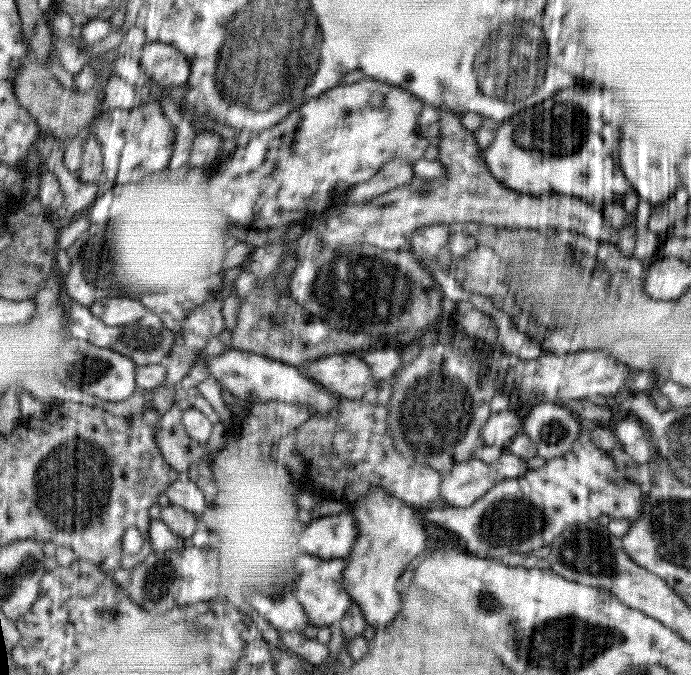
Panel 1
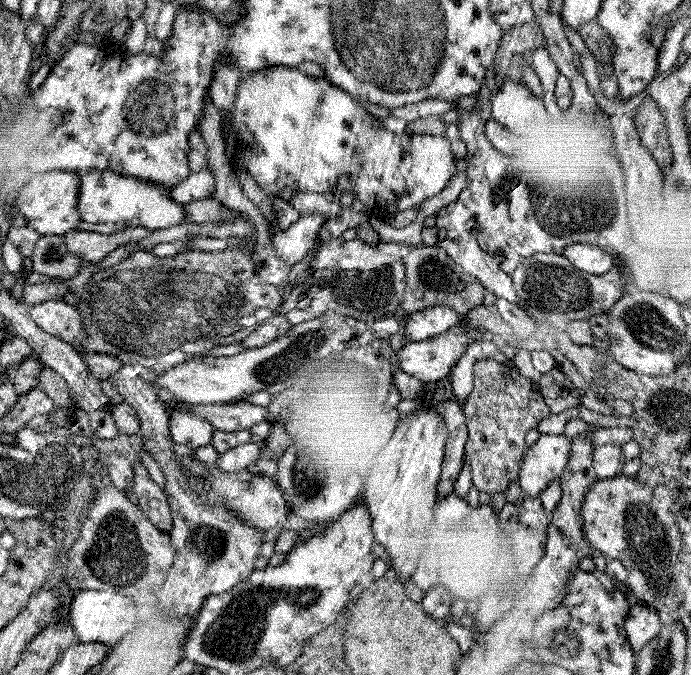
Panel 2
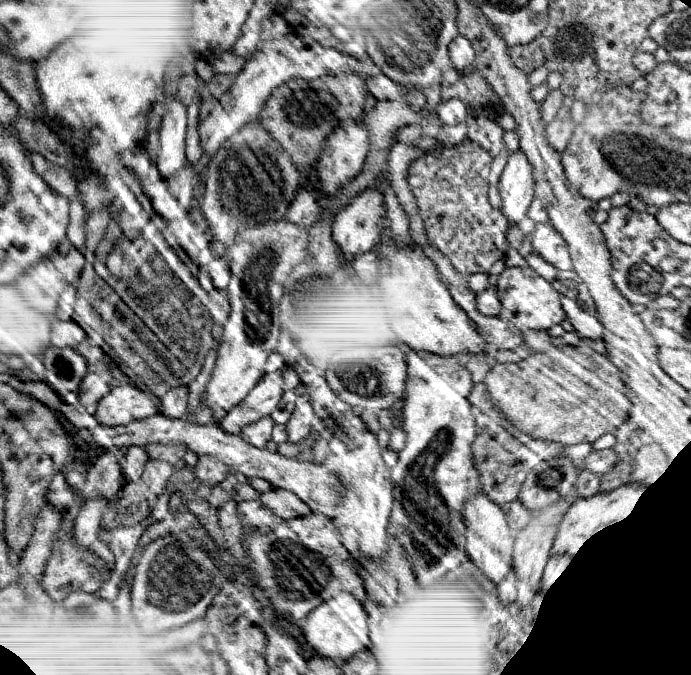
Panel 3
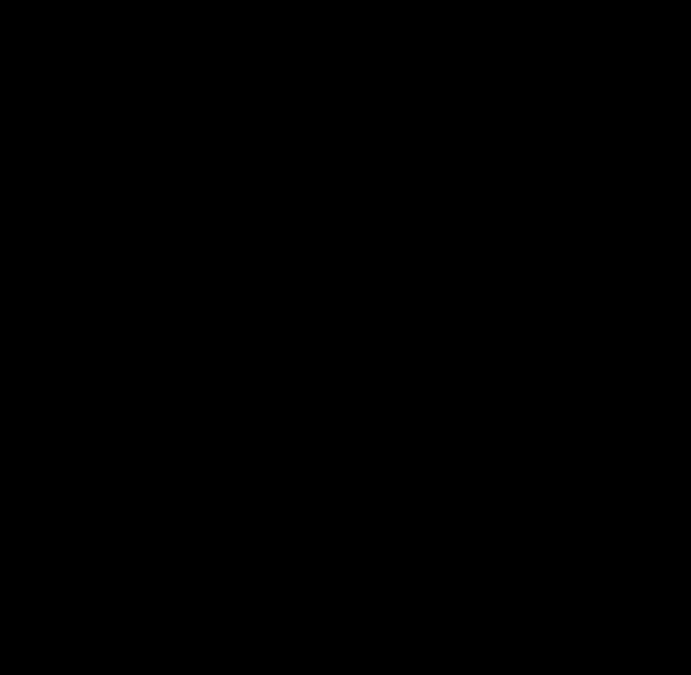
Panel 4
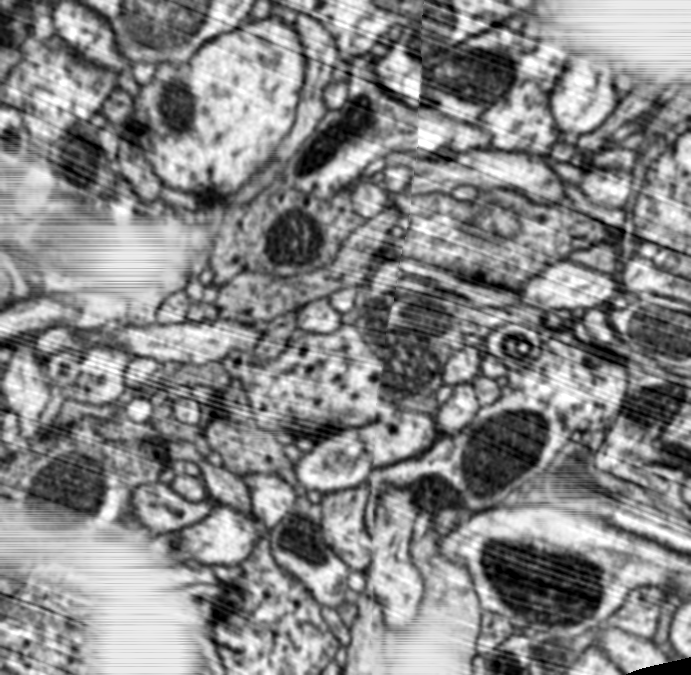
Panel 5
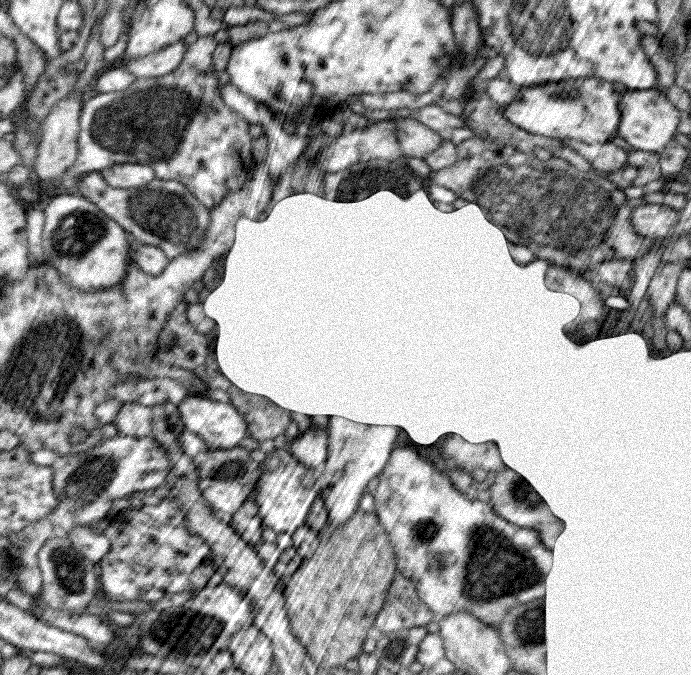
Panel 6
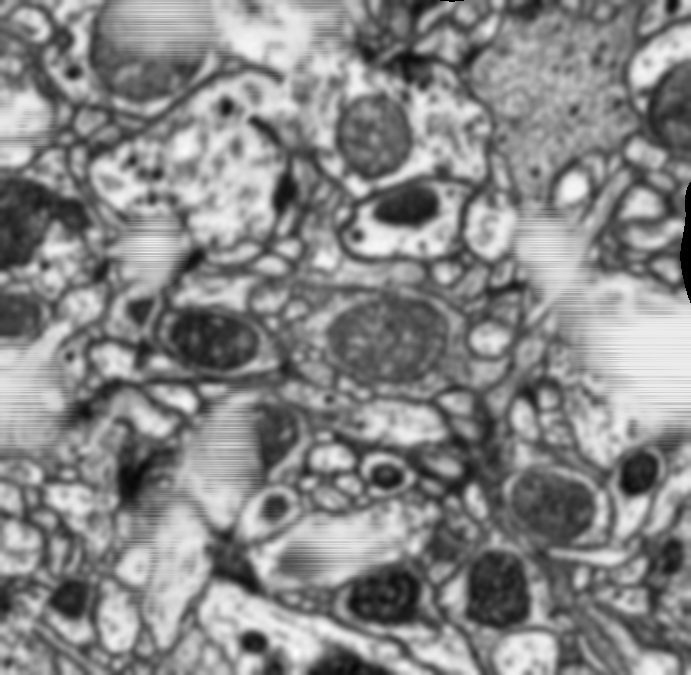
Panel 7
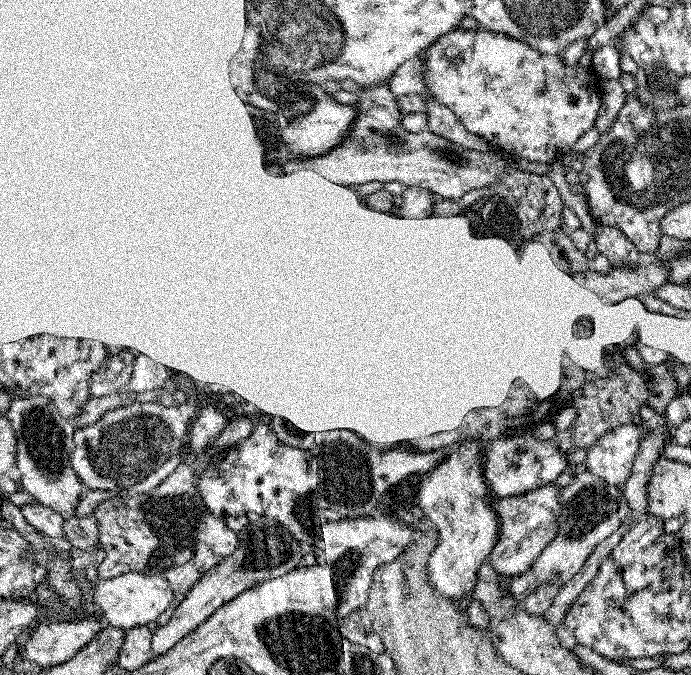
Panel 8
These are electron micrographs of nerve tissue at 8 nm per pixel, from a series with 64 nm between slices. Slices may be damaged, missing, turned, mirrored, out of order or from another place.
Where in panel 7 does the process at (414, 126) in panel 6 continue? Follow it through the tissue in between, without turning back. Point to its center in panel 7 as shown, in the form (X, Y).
(267, 301)

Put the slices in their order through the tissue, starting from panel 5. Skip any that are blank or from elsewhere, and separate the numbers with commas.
5, 8, 1, 7, 6, 2, 3

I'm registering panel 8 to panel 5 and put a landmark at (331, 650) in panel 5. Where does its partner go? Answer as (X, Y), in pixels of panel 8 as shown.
(574, 630)

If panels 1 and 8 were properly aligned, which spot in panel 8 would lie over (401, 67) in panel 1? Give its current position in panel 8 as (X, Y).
(422, 20)

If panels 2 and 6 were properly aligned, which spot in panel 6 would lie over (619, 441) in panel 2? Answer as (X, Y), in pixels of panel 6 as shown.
(113, 401)

